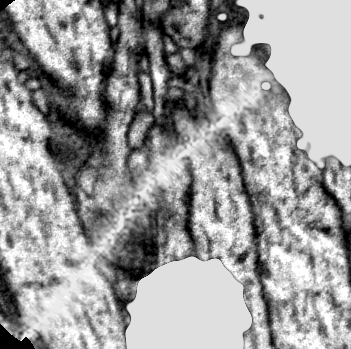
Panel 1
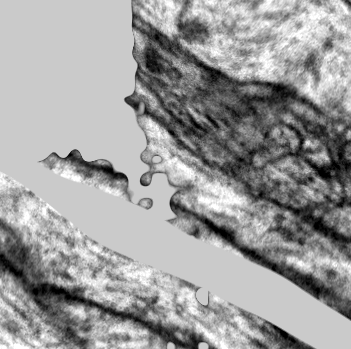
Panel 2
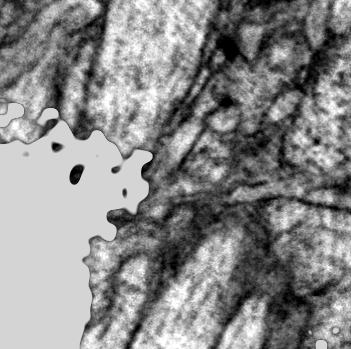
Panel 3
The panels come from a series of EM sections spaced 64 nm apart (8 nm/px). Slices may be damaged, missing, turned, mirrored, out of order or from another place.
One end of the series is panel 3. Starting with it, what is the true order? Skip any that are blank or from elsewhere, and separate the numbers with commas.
3, 1, 2

